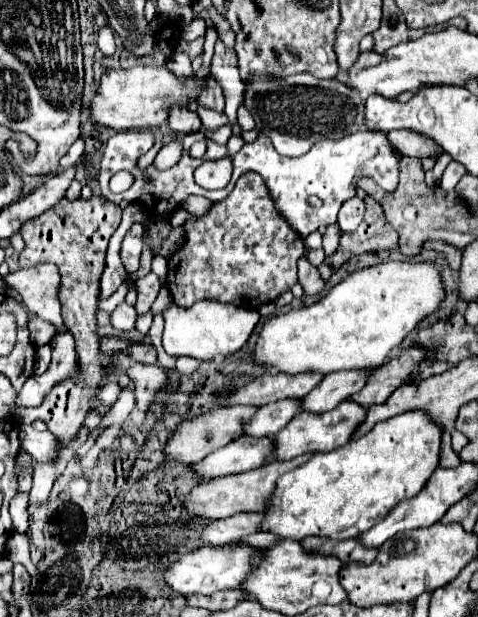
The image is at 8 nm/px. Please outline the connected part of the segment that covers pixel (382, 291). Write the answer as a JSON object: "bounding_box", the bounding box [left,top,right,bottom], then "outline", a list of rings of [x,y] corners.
{"bounding_box":[255,261,445,375],"outline":[[[381,261],[379,265],[347,275],[311,307],[267,319],[257,339],[255,361],[291,375],[307,369],[329,375],[343,369],[381,365],[391,349],[399,347],[423,319],[441,307],[445,295],[437,263]]]}

